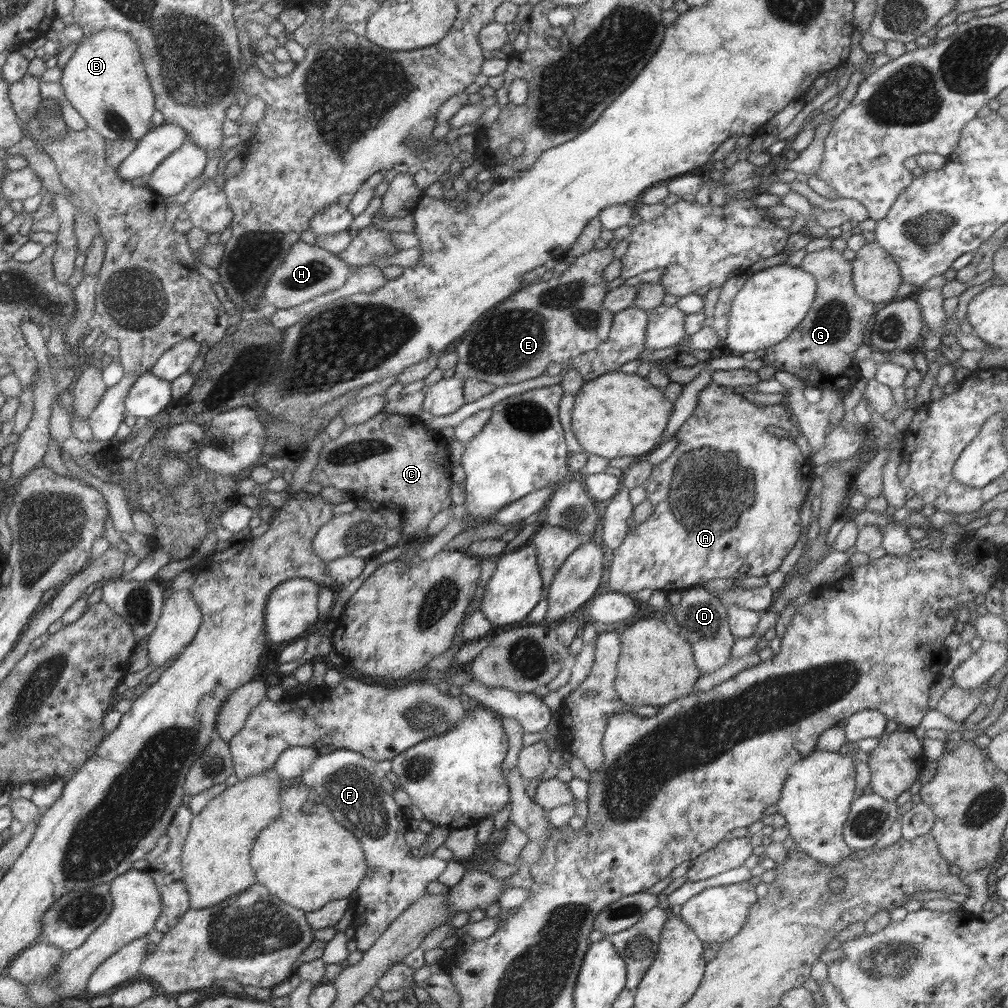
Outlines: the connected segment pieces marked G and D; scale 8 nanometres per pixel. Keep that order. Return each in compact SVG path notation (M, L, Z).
M831 247L805 254L798 268L815 280L813 303L797 327L785 339L764 349L761 358L777 371L785 370L821 391L835 390L844 396L860 378L855 350L863 344L863 332L875 308L873 302L855 294L851 264L841 254Z
M702 586L689 587L681 591L679 604L676 607L670 607L669 613L673 616L673 622L675 623L678 636L690 645L695 667L701 676L715 672L723 664L728 662L728 659L731 657L731 648L734 644L734 639L728 628L726 606L719 601L719 597L715 597L713 593L709 593Z

